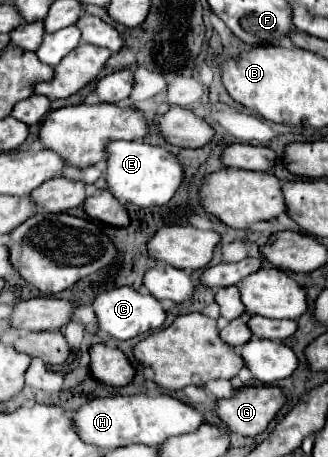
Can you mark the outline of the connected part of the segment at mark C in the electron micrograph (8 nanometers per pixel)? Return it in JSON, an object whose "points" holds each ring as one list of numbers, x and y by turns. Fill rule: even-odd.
{"points":[[118,287,118,289,106,291,106,293,100,293,94,299,92,307,98,317,98,329,120,341,156,331,162,327,162,323,166,319,164,307,158,303,158,299,154,299,150,293,142,293,142,291,136,291,130,287]]}

